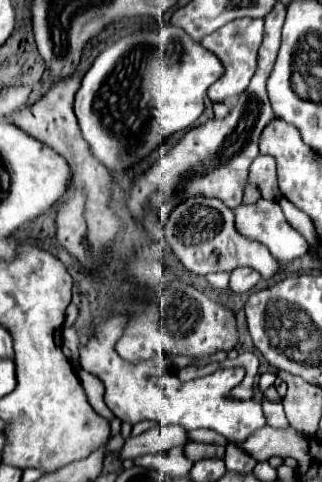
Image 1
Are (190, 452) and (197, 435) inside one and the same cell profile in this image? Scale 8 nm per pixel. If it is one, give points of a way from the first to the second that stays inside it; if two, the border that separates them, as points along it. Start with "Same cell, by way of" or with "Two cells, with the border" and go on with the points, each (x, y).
Two cells, with the border (190, 441), (213, 443), (226, 446)

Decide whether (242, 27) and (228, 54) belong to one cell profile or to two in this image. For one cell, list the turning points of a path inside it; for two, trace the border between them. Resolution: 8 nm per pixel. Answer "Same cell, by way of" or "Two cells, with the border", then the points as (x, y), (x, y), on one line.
Same cell, by way of (235, 42)

